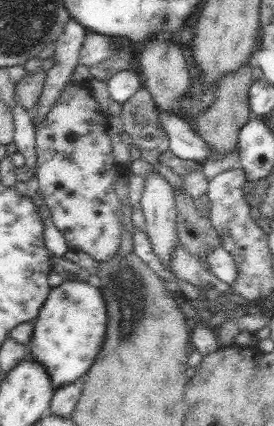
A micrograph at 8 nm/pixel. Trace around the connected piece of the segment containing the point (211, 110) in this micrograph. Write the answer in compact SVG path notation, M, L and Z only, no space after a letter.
M253 60L247 62L241 67L241 70L226 74L219 80L217 82L217 90L215 90L216 99L213 105L208 107L204 113L195 116L195 120L192 121L195 132L210 146L209 160L223 158L224 154L227 155L233 152L233 148L238 145L238 135L241 128L253 116L249 106L248 95L251 83L254 81L251 75L253 65Z

